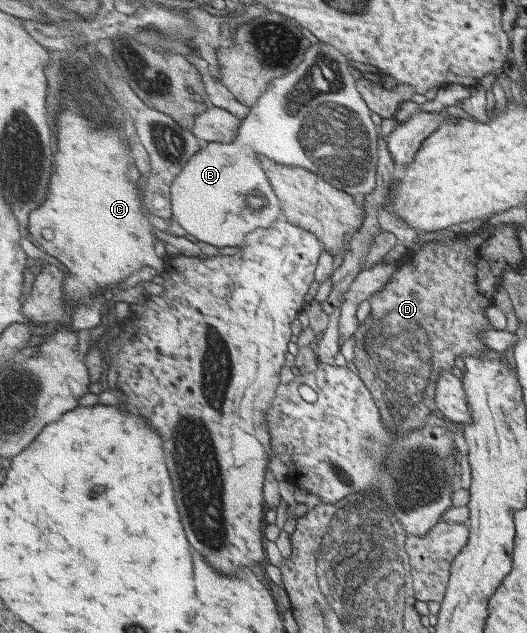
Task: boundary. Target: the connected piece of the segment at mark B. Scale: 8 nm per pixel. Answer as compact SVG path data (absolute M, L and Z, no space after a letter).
M318 41L319 44L313 42L313 46L307 50L307 58L301 66L293 70L287 76L276 78L271 84L271 88L268 92L260 98L260 102L256 106L251 108L251 112L241 122L239 128L239 135L235 142L227 144L226 142L209 142L204 149L197 149L197 153L193 155L184 166L183 170L173 180L169 193L167 195L168 200L171 202L171 208L173 212L173 218L176 219L178 224L190 235L195 238L211 244L219 248L225 248L225 246L245 246L246 238L248 234L255 232L258 228L271 228L280 218L283 217L282 201L277 196L272 182L269 180L265 170L262 166L262 160L260 156L266 156L270 160L274 160L279 164L288 164L289 166L299 166L306 168L311 172L315 172L321 175L321 178L326 179L333 186L336 186L339 190L348 192L353 196L363 196L364 200L367 195L371 194L377 186L377 176L379 176L379 160L381 160L382 153L382 141L381 141L381 126L377 126L377 113L373 114L372 106L369 106L368 102L365 102L364 96L358 89L358 82L362 79L361 73L357 70L357 62L353 61L353 58L347 58L332 44L326 44L325 42Z

